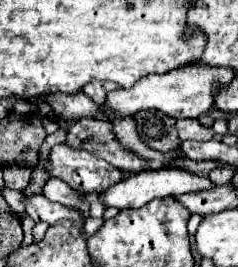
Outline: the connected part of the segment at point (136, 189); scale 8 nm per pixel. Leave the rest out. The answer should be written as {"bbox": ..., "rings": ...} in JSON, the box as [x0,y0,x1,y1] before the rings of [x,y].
{"bbox":[100,168,216,208],"rings":[[[164,168],[164,170],[144,170],[138,172],[134,176],[128,176],[126,180],[110,186],[106,192],[100,192],[100,202],[110,208],[140,208],[146,202],[154,200],[154,198],[166,198],[166,196],[174,196],[174,194],[186,194],[186,192],[198,192],[198,190],[206,190],[206,188],[214,188],[216,184],[208,178],[208,176],[200,176],[194,172],[184,172],[180,168]]]}

